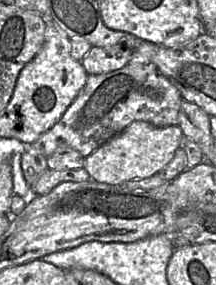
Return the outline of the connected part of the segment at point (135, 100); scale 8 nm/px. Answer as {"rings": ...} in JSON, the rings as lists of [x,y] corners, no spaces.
{"rings":[[[152,63],[128,64],[109,73],[88,75],[84,87],[61,118],[28,146],[48,158],[65,145],[86,158],[133,121],[145,121],[157,127],[178,125],[182,101],[178,89]]]}

